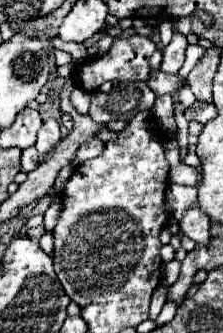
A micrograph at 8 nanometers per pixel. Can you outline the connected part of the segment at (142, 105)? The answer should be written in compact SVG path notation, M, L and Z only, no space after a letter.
M126 83L114 87L110 93L94 91L90 103L90 117L98 123L110 123L116 119L130 121L142 111L150 111L156 93L146 83Z

